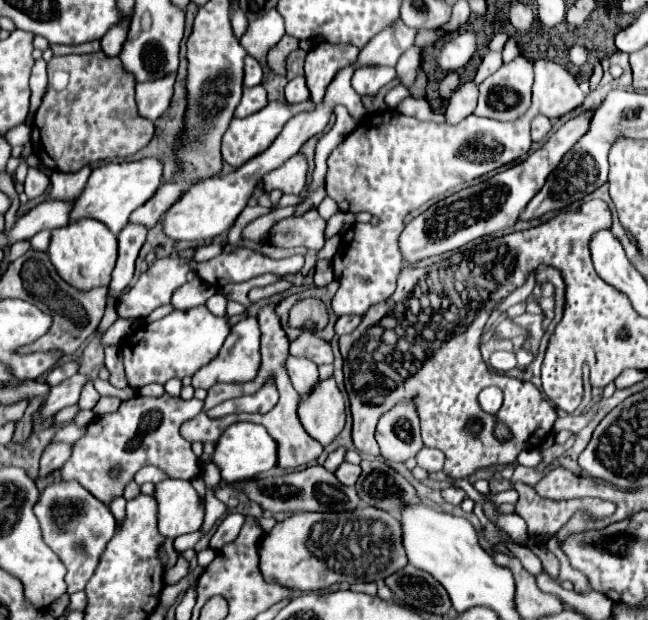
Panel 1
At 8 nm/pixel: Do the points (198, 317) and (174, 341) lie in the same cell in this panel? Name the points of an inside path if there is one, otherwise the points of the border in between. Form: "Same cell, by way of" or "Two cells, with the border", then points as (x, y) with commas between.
Same cell, by way of (182, 323)

